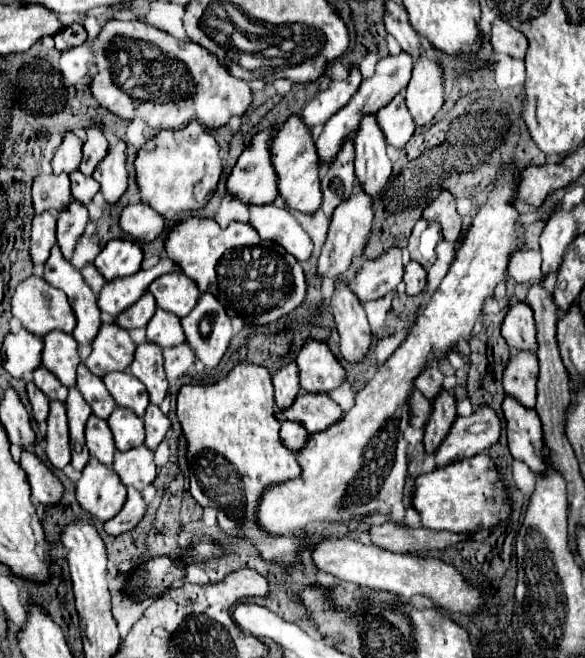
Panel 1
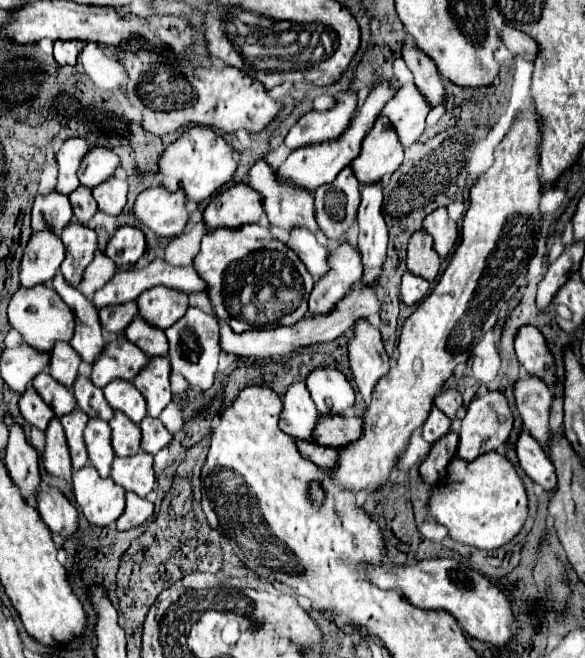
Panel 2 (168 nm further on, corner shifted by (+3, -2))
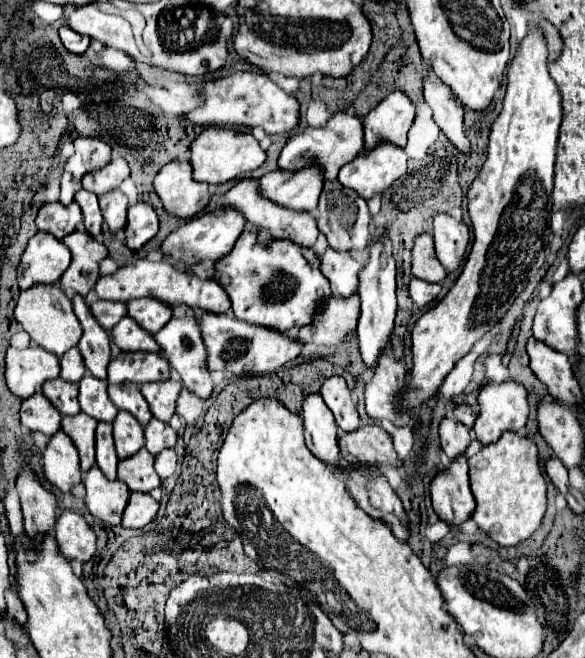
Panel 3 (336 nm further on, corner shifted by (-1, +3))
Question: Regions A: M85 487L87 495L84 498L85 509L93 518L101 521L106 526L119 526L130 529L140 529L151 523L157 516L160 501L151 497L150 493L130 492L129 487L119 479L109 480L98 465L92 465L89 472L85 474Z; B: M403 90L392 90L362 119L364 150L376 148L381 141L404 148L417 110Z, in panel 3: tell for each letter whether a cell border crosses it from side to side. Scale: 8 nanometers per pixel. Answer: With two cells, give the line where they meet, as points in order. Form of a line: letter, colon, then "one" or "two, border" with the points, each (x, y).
A: two, border (130, 492), (121, 515), (120, 524)
B: one

